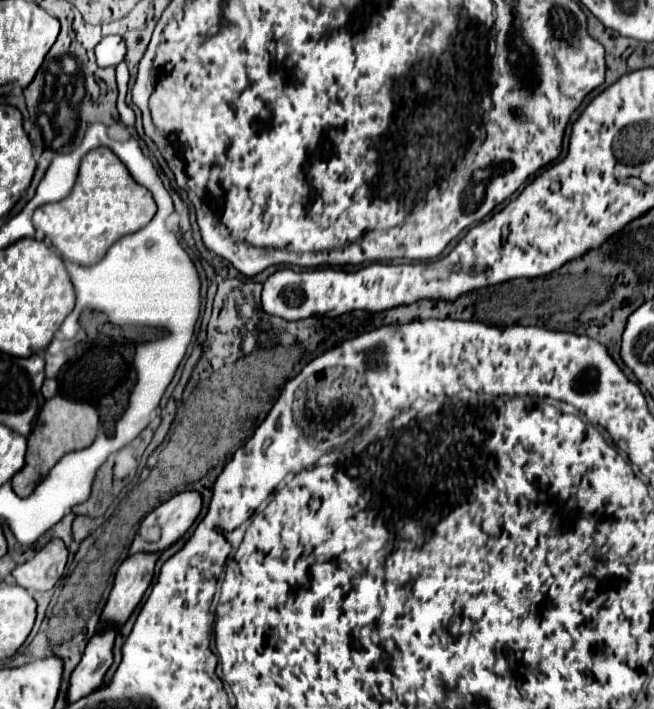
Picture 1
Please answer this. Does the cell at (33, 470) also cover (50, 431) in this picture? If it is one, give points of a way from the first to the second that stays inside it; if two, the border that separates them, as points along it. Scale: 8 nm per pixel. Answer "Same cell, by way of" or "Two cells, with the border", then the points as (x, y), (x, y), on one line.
Same cell, by way of (35, 450)

